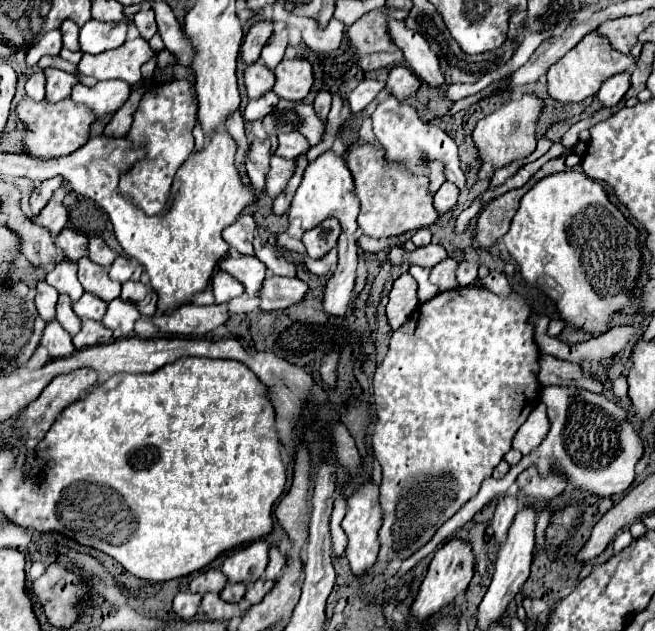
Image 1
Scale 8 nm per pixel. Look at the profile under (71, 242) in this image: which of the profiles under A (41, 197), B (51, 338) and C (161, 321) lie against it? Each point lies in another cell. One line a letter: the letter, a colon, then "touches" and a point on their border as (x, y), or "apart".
A: apart
B: apart
C: apart

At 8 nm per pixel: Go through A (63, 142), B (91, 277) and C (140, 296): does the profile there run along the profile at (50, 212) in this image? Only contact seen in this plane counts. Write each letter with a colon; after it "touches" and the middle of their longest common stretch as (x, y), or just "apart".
A: apart
B: apart
C: apart

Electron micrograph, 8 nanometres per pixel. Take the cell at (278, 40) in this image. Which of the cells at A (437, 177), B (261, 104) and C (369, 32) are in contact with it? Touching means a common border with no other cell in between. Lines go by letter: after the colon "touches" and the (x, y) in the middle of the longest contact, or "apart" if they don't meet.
A: apart
B: apart
C: apart

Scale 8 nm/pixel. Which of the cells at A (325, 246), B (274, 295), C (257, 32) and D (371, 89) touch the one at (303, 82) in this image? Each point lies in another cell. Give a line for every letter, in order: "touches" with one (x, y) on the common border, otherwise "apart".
A: apart
B: apart
C: apart
D: apart

